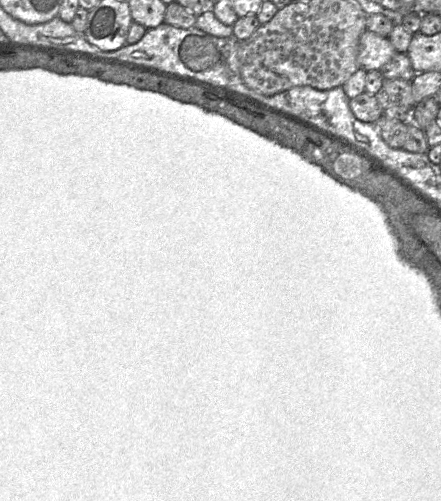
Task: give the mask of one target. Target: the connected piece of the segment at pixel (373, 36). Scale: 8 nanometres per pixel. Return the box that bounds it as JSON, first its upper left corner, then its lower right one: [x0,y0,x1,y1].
[358,30,396,71]

